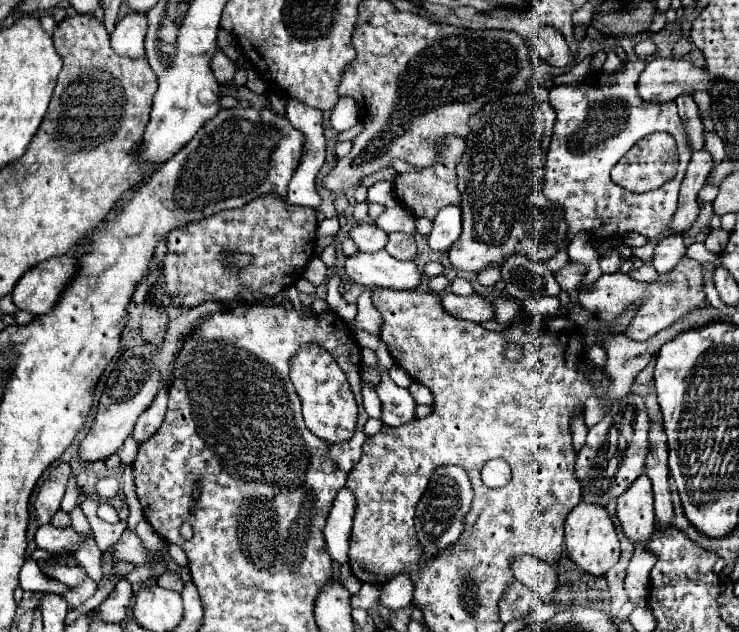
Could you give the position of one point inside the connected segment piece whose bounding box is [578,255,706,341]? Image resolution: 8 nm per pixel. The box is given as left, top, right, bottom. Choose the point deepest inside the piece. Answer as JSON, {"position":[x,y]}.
{"position":[658,304]}

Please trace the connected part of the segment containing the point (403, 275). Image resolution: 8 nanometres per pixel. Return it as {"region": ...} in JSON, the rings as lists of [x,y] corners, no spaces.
{"region":[[[388,251],[354,253],[344,257],[342,267],[352,283],[370,289],[414,289],[422,277],[414,261],[392,259]]]}

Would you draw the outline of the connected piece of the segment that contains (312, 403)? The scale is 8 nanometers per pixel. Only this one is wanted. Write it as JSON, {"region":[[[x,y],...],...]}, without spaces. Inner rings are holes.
{"region":[[[316,345],[302,347],[290,361],[290,379],[296,387],[300,401],[308,395],[308,429],[324,441],[340,443],[340,439],[350,439],[356,427],[356,401],[350,391],[348,379],[342,369],[336,365],[332,355]]]}

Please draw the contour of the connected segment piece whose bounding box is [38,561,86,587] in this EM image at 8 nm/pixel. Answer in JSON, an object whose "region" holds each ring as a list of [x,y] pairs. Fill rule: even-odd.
{"region":[[[38,561],[38,567],[40,567],[46,575],[50,575],[50,577],[54,577],[56,581],[66,583],[66,585],[70,585],[70,587],[80,585],[80,583],[86,579],[86,569],[80,567],[80,565],[76,565],[76,567],[68,567],[68,565],[54,567],[54,565],[48,565],[46,561]]]}

